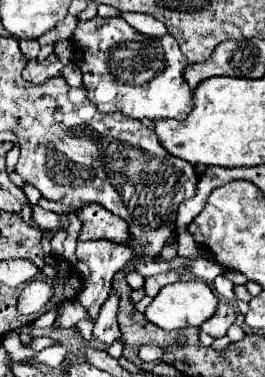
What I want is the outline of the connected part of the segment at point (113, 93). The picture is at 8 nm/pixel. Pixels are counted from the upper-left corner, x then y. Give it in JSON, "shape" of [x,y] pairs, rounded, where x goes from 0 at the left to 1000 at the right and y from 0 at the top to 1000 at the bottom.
{"shape":[[[355,45],[340,56],[294,56],[294,72],[279,82],[279,98],[272,98],[272,114],[287,125],[287,146],[279,146],[279,167],[302,178],[309,188],[309,204],[317,204],[317,231],[332,236],[332,263],[370,284],[377,300],[438,300],[453,294],[460,305],[491,310],[491,316],[566,316],[566,321],[589,321],[589,316],[626,316],[626,310],[649,310],[649,316],[672,316],[672,321],[694,321],[702,305],[725,294],[732,284],[732,252],[725,252],[725,236],[709,231],[702,210],[694,210],[694,188],[725,172],[702,162],[694,141],[679,135],[664,103],[649,93],[611,93],[611,98],[558,98],[558,93],[536,93],[521,88],[513,77],[498,77],[460,45]]]}

